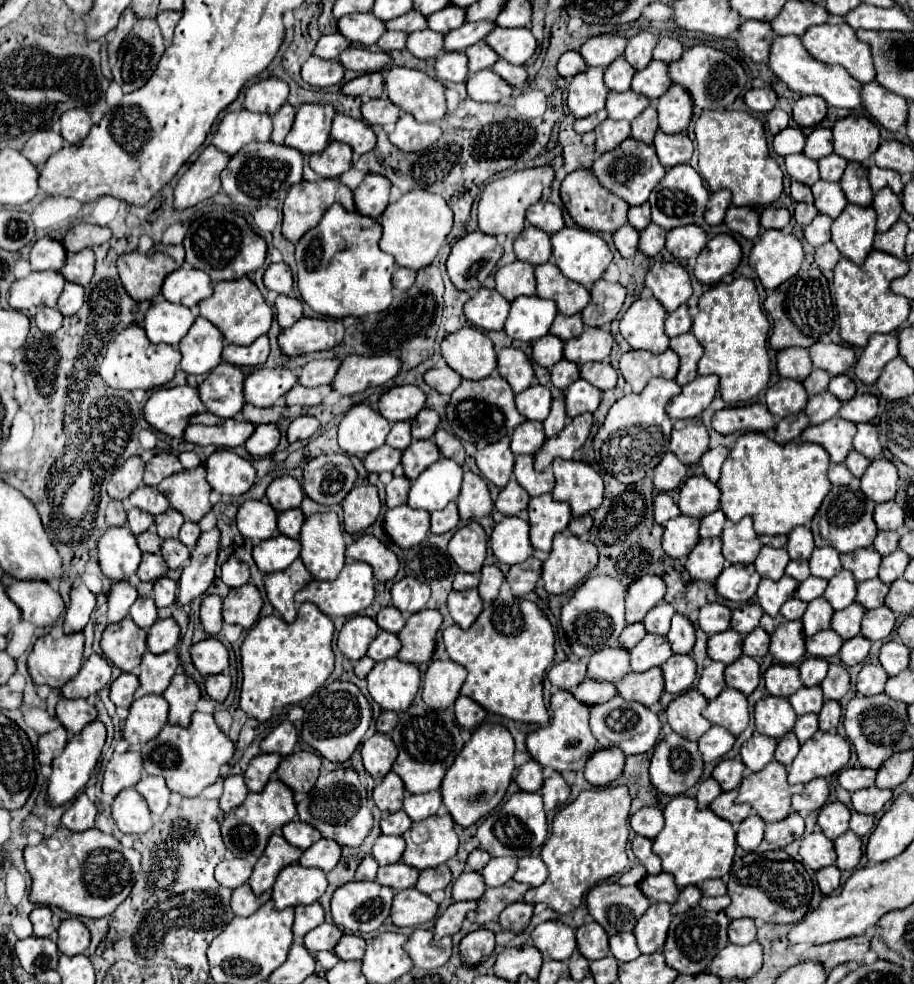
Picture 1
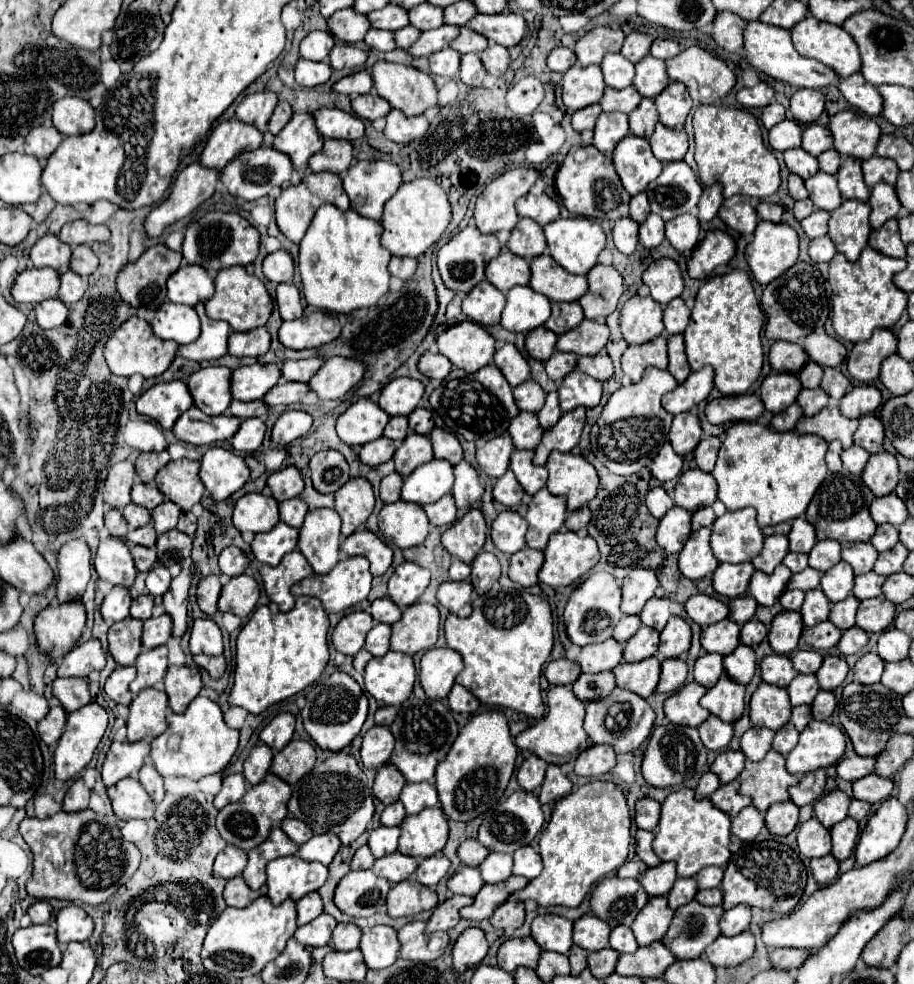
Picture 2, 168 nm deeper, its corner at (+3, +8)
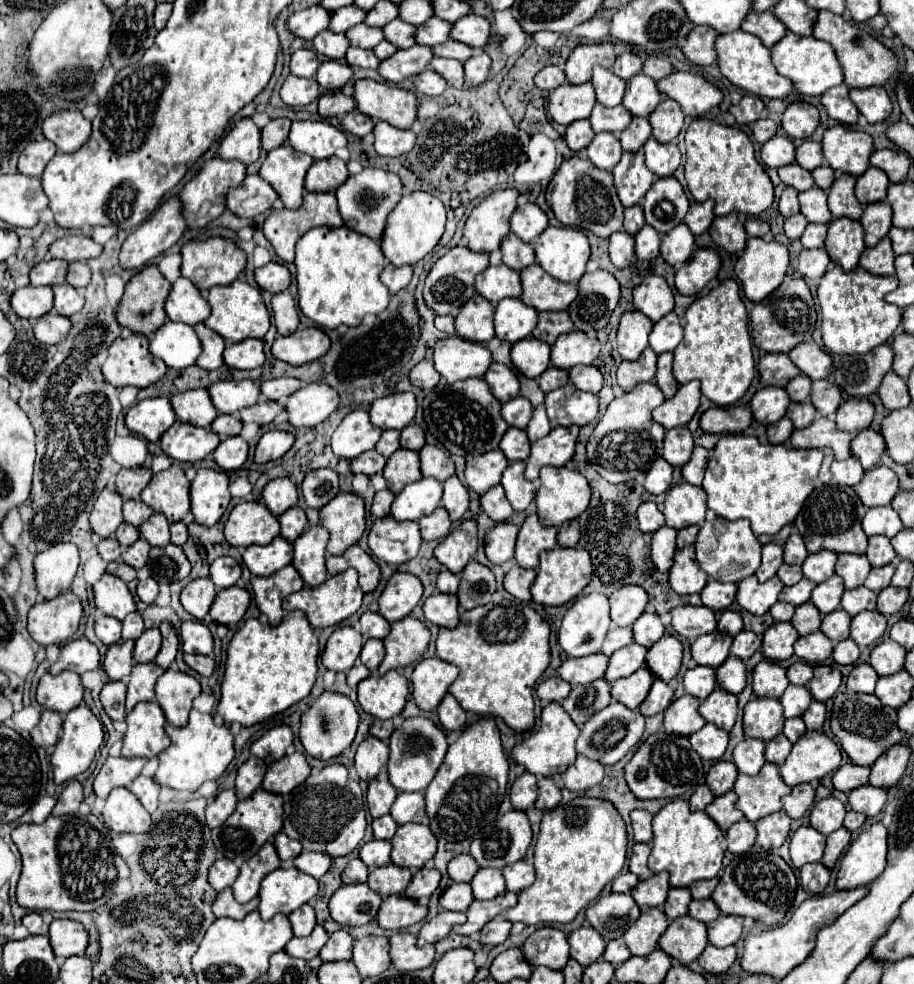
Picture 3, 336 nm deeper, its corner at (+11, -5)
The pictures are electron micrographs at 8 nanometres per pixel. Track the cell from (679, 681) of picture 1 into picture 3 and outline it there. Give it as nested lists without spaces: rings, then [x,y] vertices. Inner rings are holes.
[[[657,678],[645,698],[645,702],[639,706],[643,716],[653,716],[657,712],[663,712],[673,698],[673,688],[669,684],[665,684],[661,678]]]

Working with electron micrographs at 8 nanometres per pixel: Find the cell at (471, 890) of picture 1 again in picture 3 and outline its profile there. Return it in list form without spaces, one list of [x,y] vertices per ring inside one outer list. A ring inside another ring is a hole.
[[[451,884],[443,896],[439,898],[439,904],[443,910],[459,910],[459,912],[465,912],[467,906],[473,902],[473,892],[471,892],[471,886],[469,884]]]

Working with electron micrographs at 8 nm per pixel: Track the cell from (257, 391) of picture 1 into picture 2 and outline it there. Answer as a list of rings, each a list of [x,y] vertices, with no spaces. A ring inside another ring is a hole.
[[[275,363],[243,365],[231,373],[231,395],[237,401],[261,399],[273,385],[277,385],[281,371]]]

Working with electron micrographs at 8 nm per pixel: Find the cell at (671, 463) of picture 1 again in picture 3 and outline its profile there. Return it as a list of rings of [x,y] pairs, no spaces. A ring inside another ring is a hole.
[[[657,458],[651,466],[651,470],[647,472],[643,486],[649,494],[663,494],[671,486],[671,476],[673,476],[671,464],[665,462],[665,458]]]

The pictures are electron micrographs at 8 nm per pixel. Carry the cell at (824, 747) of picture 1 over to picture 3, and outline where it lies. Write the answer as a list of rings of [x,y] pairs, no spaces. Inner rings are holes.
[[[805,732],[795,744],[785,760],[785,764],[779,768],[781,778],[787,786],[797,786],[803,782],[821,780],[823,776],[835,772],[841,764],[841,750],[839,746],[825,736],[823,732]]]

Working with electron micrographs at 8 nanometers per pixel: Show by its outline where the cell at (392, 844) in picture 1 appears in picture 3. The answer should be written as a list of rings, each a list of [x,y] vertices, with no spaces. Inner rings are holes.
[[[373,838],[367,844],[363,844],[359,856],[361,856],[361,860],[365,862],[365,866],[369,870],[375,870],[375,868],[385,866],[385,864],[391,862],[389,860],[389,854],[391,854],[389,840],[377,840],[377,838]]]

